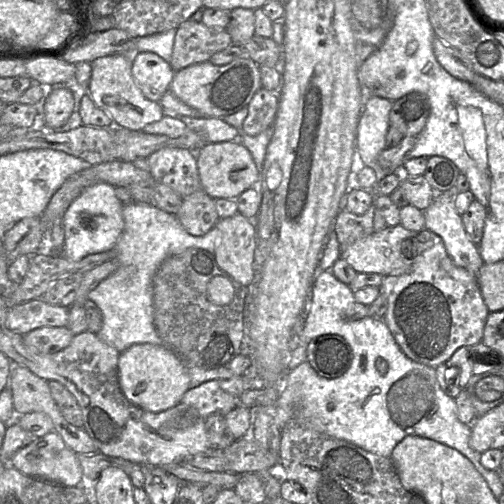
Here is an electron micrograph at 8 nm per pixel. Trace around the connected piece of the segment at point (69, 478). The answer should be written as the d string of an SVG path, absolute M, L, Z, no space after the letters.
M55 431L18 450L9 465L27 476L63 486L76 487L86 481L77 454Z

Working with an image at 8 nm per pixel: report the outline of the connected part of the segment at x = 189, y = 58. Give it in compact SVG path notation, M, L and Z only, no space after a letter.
M188 19L176 30L170 66L177 72L190 65L209 61L211 56L232 45L226 30L214 30L201 21Z

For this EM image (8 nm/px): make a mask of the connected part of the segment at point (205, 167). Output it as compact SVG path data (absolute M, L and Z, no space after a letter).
M238 141L206 143L195 150L202 191L213 199L236 199L260 180L260 172L250 152Z

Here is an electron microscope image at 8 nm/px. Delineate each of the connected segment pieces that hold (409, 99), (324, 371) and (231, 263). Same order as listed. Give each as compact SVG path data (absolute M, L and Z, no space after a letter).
M411 92L393 101L389 114L390 126L397 128L404 136L417 137L424 129L430 115L429 97L422 92Z
M336 334L318 336L307 346L307 361L324 378L333 379L343 375L349 369L352 358L349 343Z
M238 212L231 217L219 219L216 227L220 230L220 238L215 249L218 266L240 284L248 287L254 279L253 263L257 246L256 217L248 219Z

